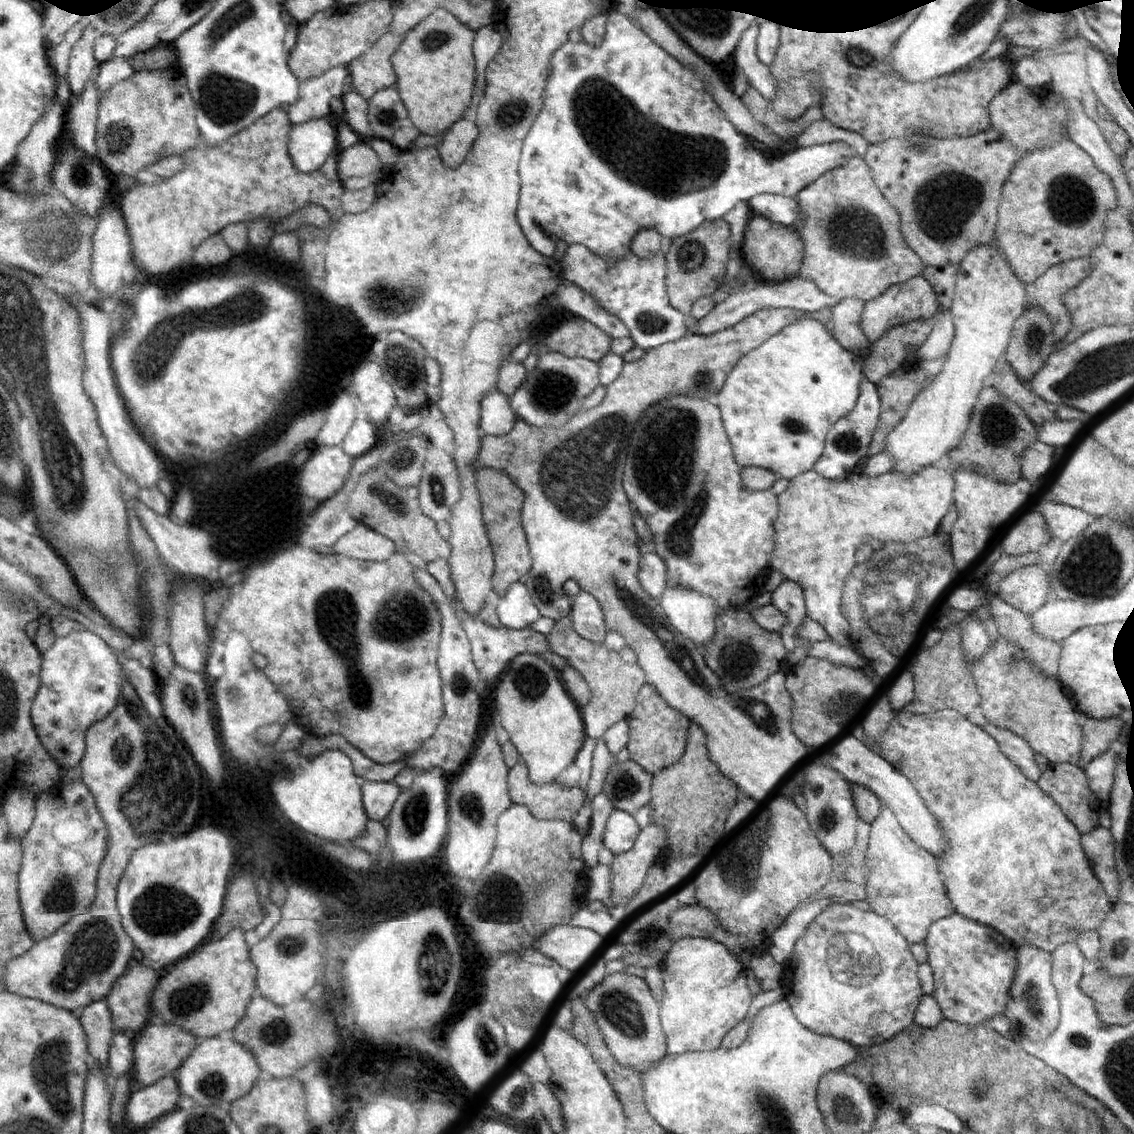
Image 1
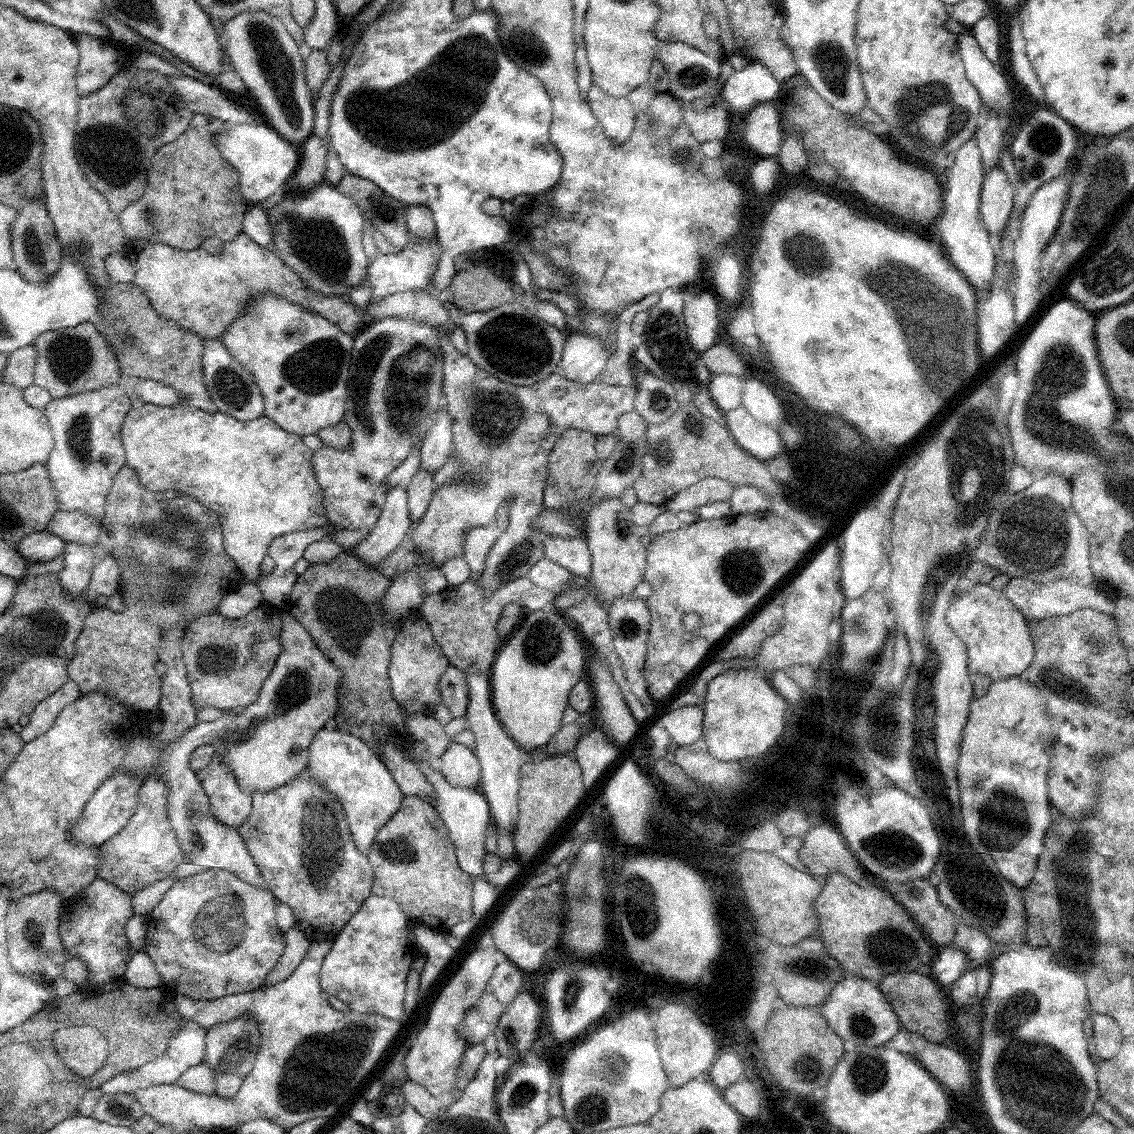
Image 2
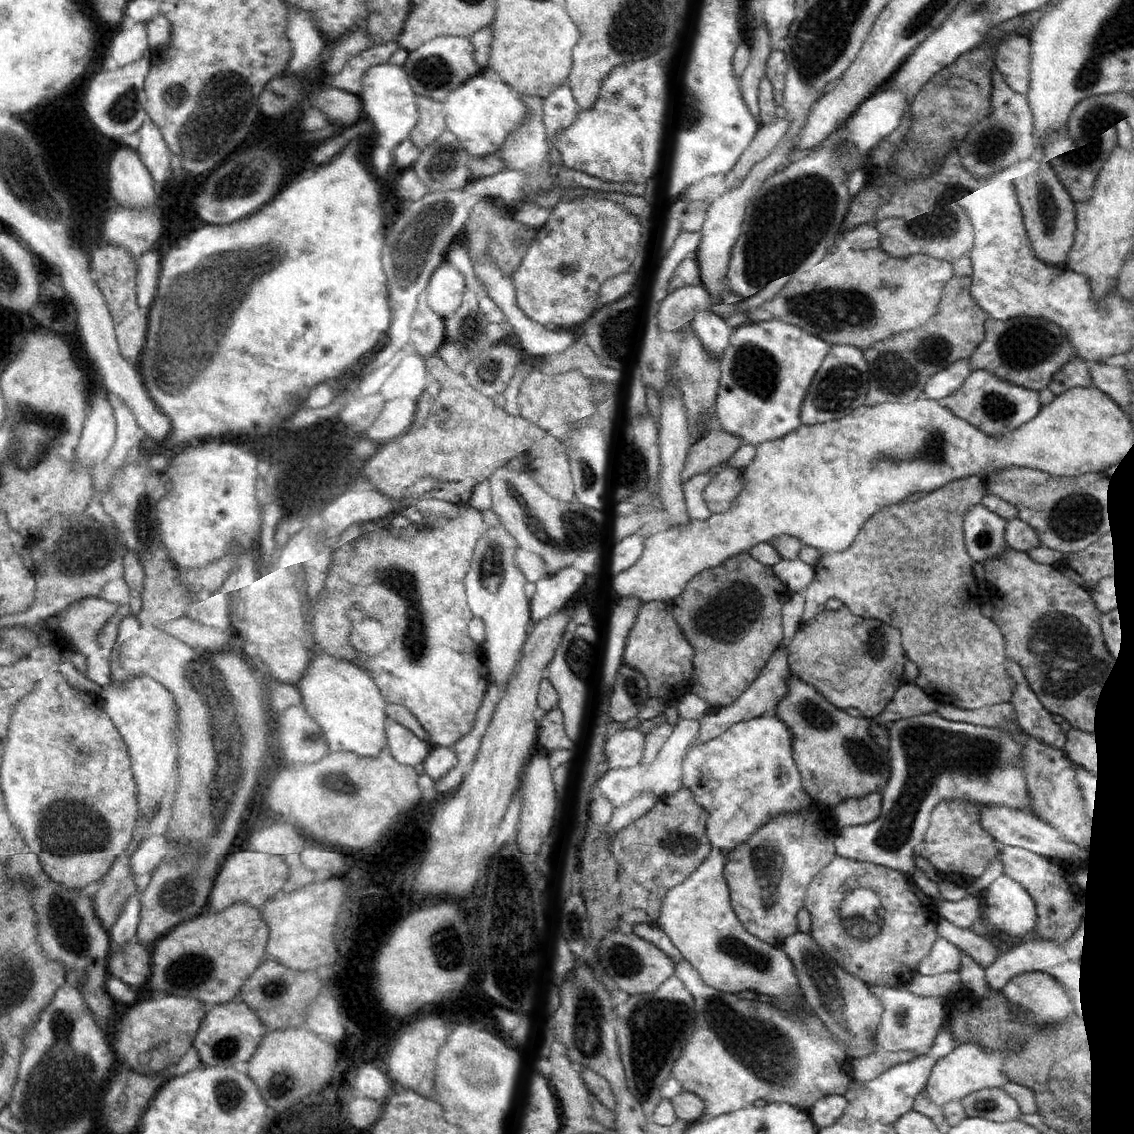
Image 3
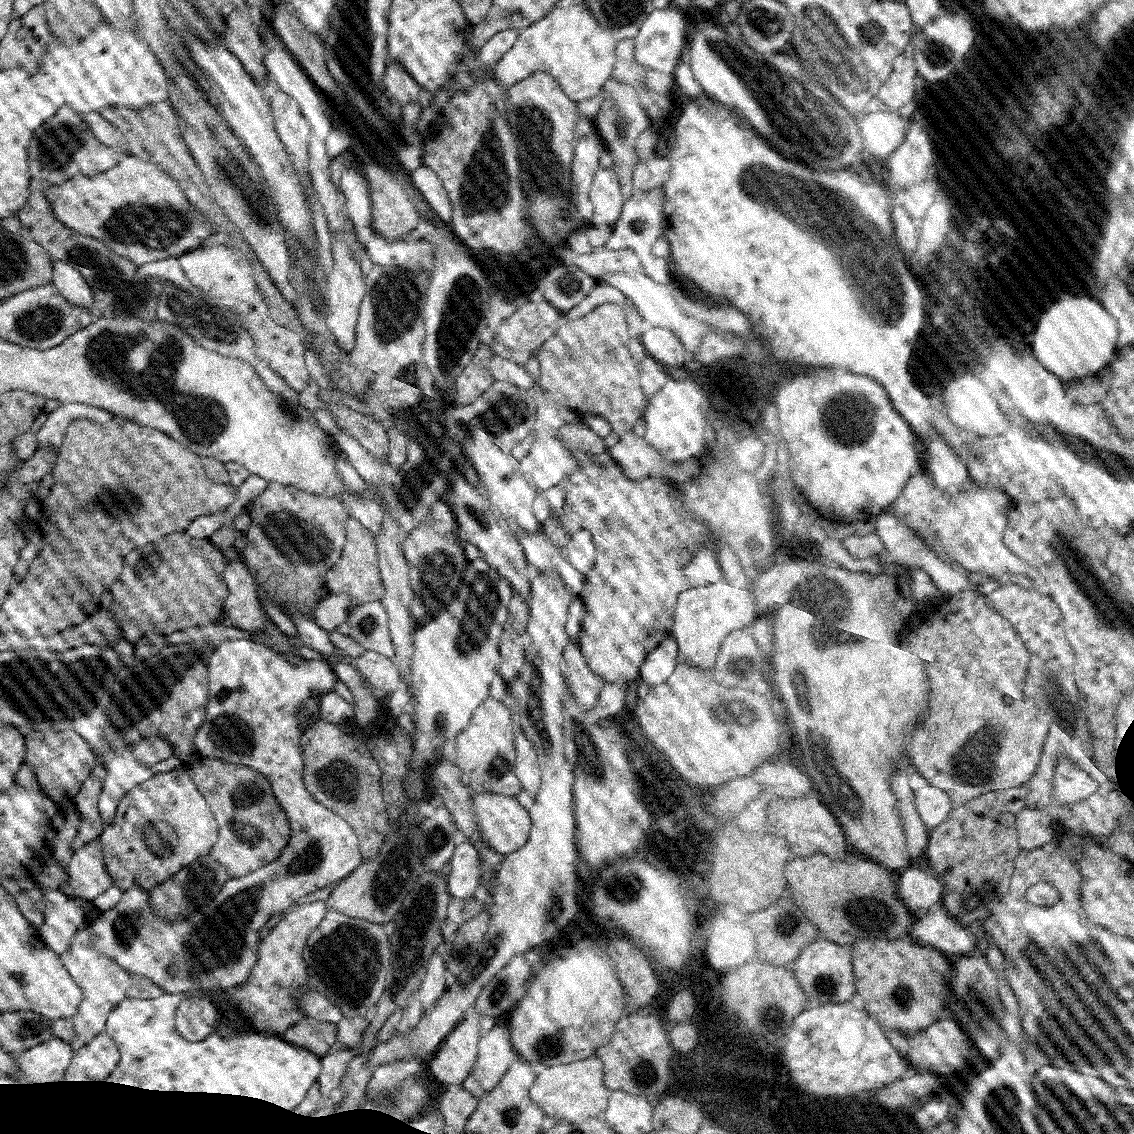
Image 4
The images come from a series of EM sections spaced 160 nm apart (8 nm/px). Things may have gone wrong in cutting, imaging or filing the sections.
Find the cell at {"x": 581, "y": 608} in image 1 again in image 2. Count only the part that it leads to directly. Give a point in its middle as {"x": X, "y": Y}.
{"x": 478, "y": 542}

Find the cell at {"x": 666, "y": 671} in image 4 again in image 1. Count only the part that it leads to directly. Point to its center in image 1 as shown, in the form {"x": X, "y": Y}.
{"x": 376, "y": 799}

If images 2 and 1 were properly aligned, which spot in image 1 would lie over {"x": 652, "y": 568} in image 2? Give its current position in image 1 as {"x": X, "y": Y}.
{"x": 428, "y": 617}

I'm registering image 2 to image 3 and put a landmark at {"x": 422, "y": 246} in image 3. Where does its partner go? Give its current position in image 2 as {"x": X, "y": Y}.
{"x": 712, "y": 258}

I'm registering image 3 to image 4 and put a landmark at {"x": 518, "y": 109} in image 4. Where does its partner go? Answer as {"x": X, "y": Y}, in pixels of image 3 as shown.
{"x": 549, "y": 184}

